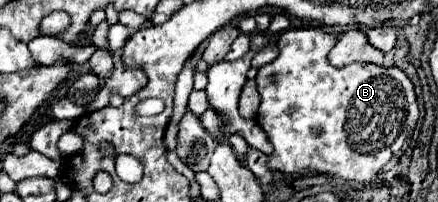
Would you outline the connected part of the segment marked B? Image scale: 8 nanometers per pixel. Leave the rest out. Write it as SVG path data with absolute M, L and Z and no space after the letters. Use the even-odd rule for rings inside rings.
M321 27L315 29L289 29L279 35L277 41L281 53L269 65L263 65L257 73L257 91L261 105L257 121L273 143L275 151L269 155L269 169L281 173L299 173L301 169L343 177L349 181L367 183L377 173L395 161L419 119L419 105L411 79L397 67L379 67L371 63L347 65L343 69L331 67L327 55L335 47L335 35L325 33ZM321 127L323 133L315 135L313 129Z

